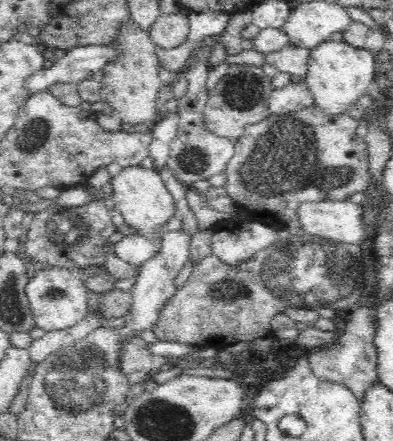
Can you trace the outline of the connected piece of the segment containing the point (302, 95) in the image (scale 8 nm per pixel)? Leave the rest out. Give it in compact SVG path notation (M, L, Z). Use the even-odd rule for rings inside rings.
M289 83L285 88L272 89L269 96L269 115L286 115L314 104L314 96L306 83Z

